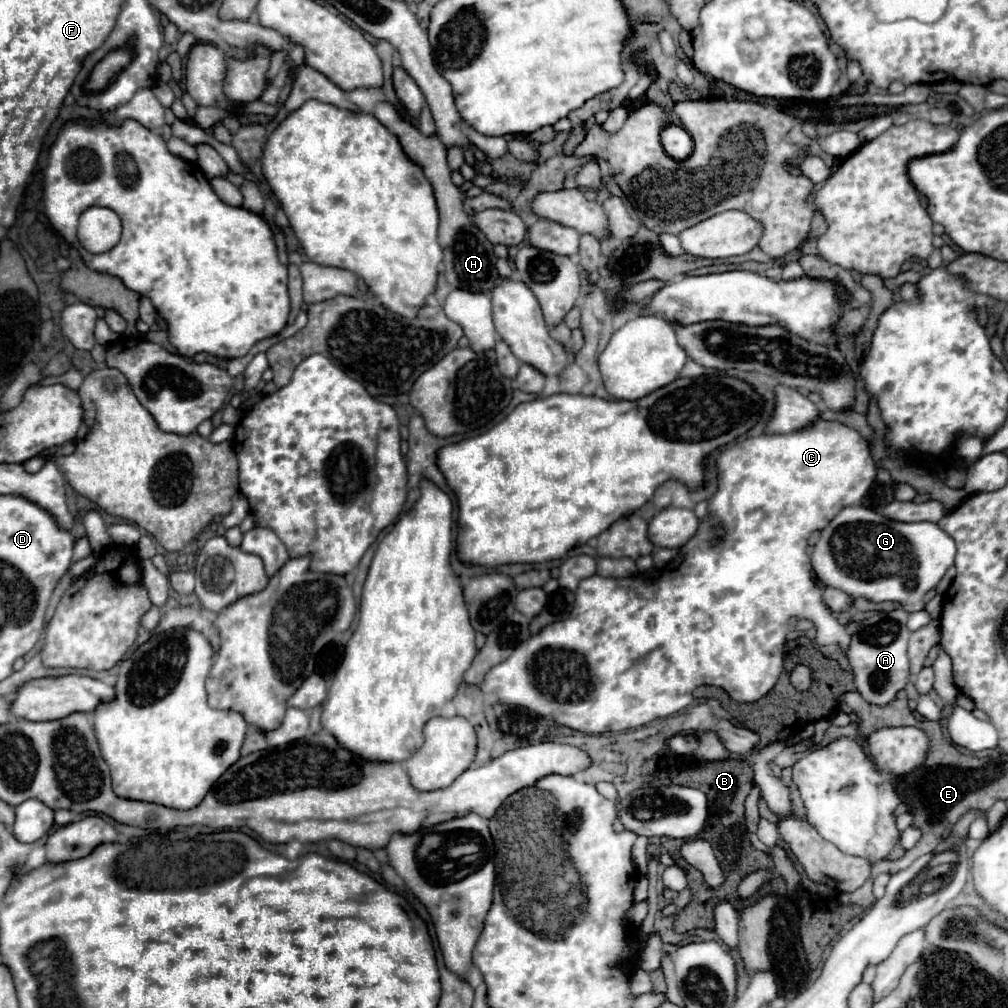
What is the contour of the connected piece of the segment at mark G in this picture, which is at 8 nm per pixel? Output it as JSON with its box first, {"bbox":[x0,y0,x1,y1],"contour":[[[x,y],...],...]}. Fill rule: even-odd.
{"bbox":[812,505,956,611],"contour":[[[852,505],[842,509],[834,521],[826,529],[822,529],[818,543],[812,551],[812,569],[816,571],[816,577],[826,585],[834,589],[842,589],[850,597],[866,597],[870,601],[898,601],[906,611],[920,611],[924,607],[922,597],[926,591],[936,589],[940,579],[946,575],[946,571],[954,565],[956,557],[956,543],[954,539],[940,529],[938,523],[932,521],[918,521],[918,523],[900,523],[890,521],[888,517],[864,507],[864,505]]]}

